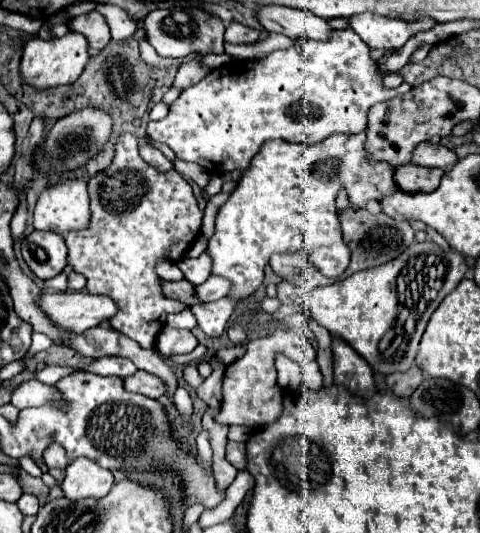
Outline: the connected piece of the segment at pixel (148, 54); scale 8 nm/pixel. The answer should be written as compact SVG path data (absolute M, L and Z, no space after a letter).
M146 39L140 41L139 49L142 60L158 68L169 67L169 66L180 67L183 63L191 60L197 55L197 53L191 53L185 58L179 58L179 59L162 58L156 53L155 49L147 42Z

